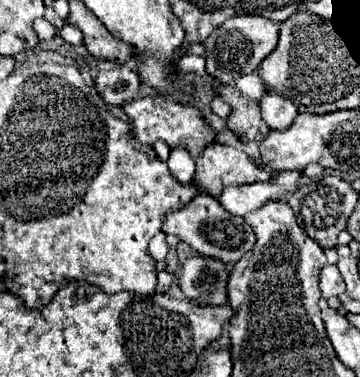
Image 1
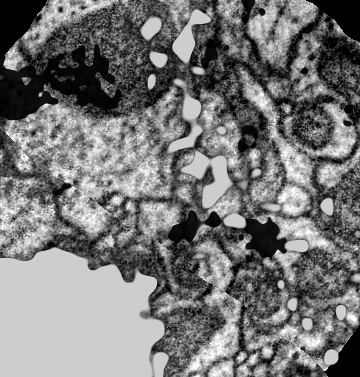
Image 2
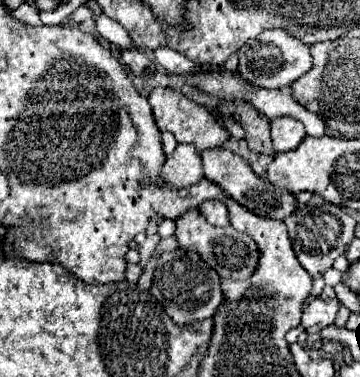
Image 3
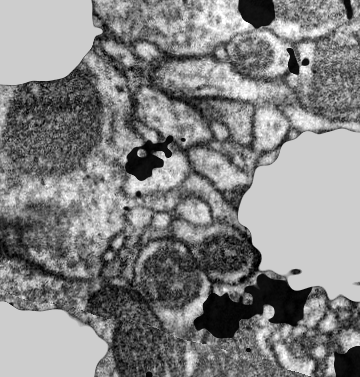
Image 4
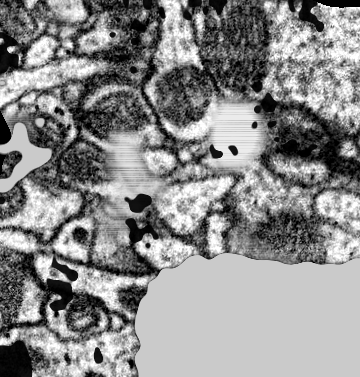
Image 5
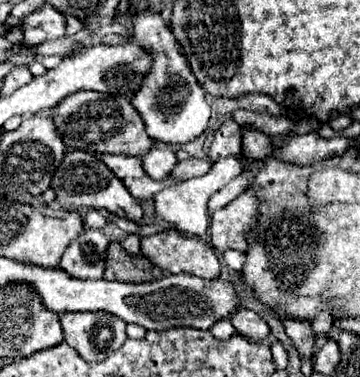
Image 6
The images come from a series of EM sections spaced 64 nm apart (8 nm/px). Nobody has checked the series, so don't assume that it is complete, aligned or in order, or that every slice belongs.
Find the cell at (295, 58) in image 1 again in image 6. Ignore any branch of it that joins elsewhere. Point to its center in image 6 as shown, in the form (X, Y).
(13, 324)

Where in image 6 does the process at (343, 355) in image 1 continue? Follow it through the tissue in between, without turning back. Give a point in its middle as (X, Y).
(43, 24)

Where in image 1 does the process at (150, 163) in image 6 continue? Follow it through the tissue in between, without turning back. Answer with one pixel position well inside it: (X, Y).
(238, 200)

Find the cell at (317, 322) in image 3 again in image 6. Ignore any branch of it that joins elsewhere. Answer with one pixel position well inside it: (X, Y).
(19, 76)

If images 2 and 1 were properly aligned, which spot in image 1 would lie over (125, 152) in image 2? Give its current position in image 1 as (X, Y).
(127, 204)

